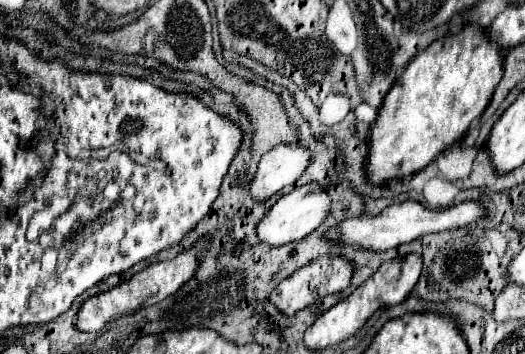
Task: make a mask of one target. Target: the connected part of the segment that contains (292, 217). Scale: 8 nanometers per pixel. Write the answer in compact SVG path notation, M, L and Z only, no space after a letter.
M305 184L297 186L293 192L281 196L257 222L257 238L269 246L283 246L295 240L305 238L309 232L313 232L329 214L329 194L317 186L317 184Z

